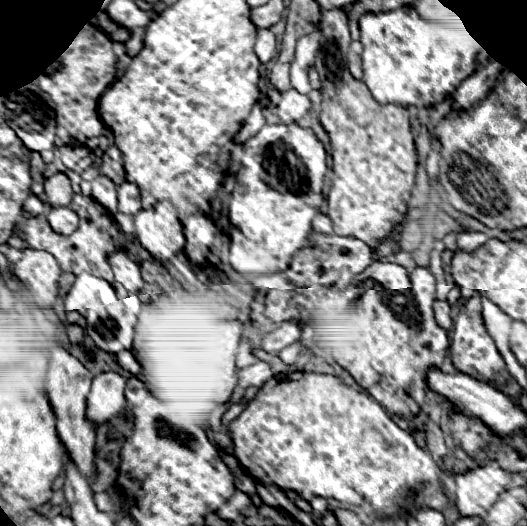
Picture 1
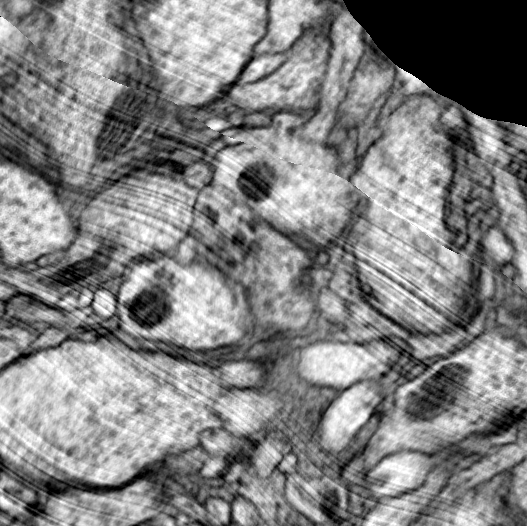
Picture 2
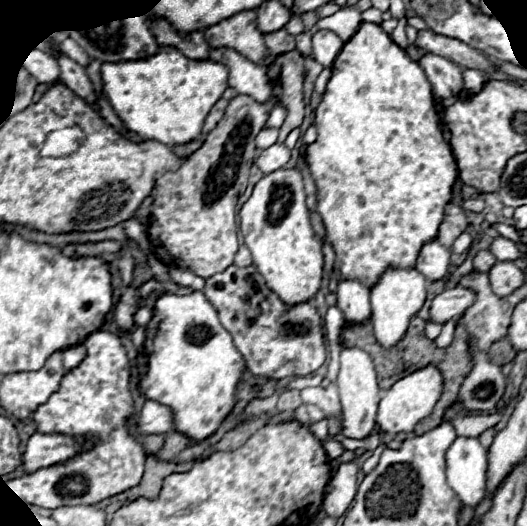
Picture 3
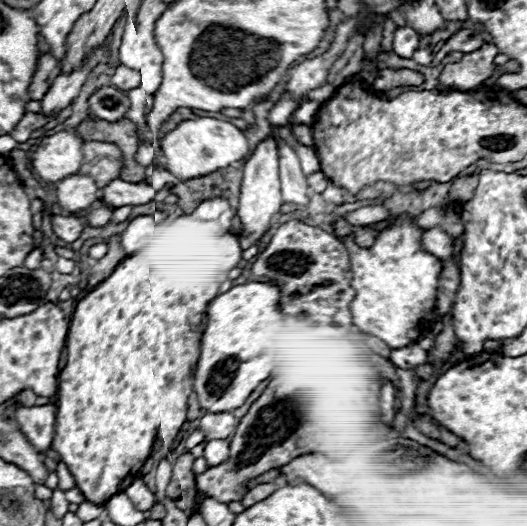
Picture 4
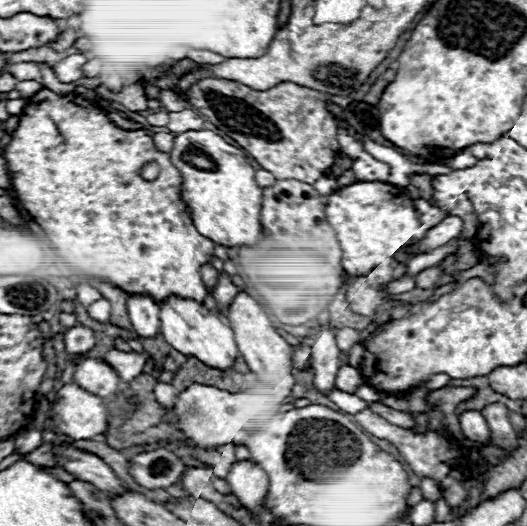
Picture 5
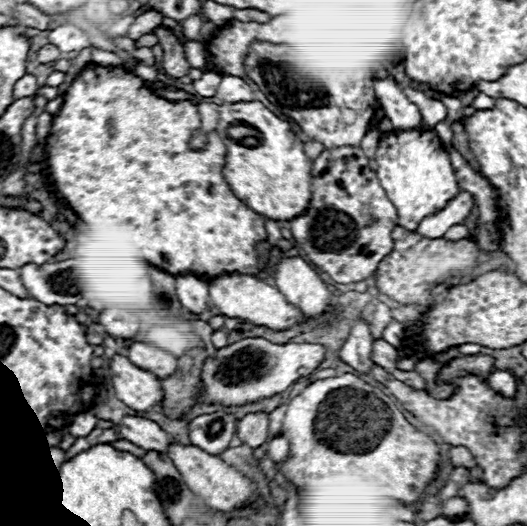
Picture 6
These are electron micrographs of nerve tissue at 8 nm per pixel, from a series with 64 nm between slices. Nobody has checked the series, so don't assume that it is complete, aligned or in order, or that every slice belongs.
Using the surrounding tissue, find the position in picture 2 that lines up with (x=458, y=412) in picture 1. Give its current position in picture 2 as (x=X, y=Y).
(x=351, y=95)

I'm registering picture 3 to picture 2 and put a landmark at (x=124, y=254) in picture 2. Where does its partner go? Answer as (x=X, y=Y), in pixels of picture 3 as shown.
(x=225, y=198)

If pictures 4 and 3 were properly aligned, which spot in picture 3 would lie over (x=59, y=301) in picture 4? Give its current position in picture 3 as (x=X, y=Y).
(x=481, y=188)

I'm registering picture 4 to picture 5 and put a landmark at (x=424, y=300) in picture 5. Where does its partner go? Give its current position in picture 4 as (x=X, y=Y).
(x=393, y=181)

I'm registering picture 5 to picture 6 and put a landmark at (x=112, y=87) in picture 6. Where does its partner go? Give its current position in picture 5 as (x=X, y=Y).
(x=67, y=117)

